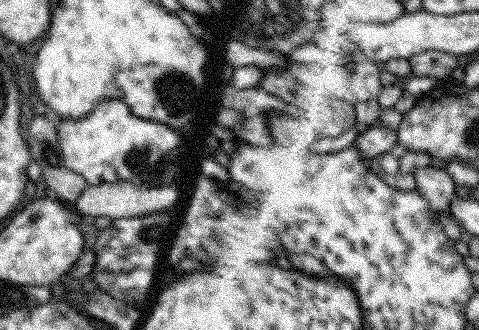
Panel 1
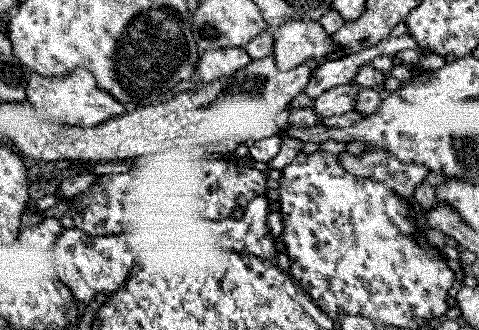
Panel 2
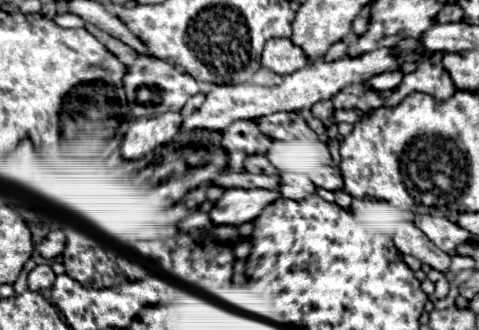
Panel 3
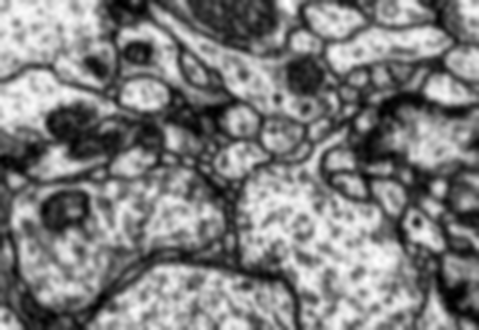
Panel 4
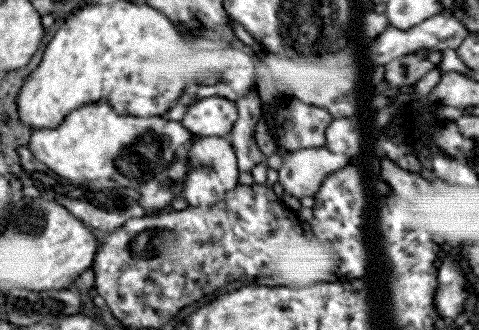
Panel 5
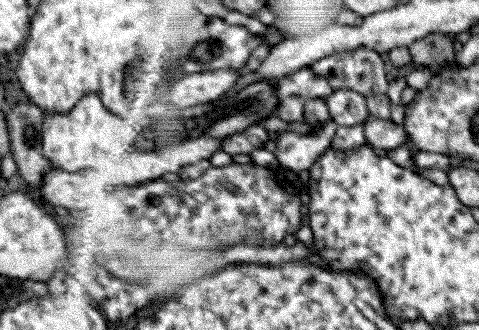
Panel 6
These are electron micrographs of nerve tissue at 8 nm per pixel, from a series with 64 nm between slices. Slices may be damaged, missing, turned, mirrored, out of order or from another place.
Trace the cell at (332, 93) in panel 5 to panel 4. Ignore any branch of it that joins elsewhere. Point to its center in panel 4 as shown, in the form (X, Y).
(288, 87)

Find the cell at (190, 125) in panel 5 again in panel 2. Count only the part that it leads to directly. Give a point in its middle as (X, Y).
(216, 64)

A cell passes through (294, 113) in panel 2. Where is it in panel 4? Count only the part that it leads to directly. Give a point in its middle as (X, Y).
(241, 122)

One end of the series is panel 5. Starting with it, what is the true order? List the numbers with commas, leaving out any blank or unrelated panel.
5, 4, 1, 6, 3, 2

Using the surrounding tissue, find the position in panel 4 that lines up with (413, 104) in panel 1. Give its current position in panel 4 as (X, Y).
(370, 117)

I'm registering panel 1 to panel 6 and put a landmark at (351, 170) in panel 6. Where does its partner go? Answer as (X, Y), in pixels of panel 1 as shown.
(326, 180)

